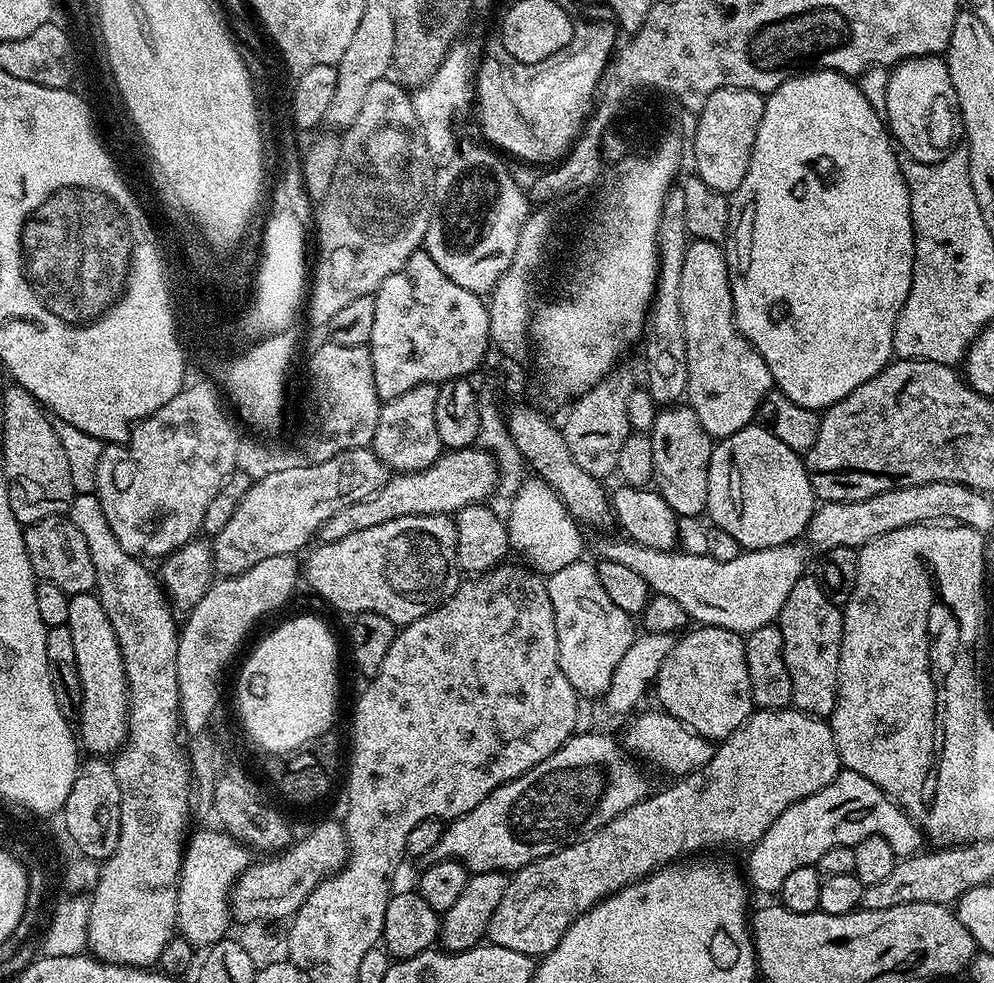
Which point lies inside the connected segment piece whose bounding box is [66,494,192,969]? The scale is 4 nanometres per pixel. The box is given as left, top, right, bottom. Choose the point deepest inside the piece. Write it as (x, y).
(132, 909)

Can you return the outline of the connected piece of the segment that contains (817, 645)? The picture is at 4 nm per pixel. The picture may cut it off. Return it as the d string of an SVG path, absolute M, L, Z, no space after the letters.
M806 574L794 582L786 606L782 606L778 627L784 643L784 661L792 687L791 707L817 718L831 717L840 689L840 647L844 633L844 613L822 590L815 575Z

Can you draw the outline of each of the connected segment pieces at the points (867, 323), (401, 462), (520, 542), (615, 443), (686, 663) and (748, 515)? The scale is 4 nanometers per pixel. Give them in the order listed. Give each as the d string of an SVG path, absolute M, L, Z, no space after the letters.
M820 68L819 70L815 70L816 72L808 71L812 70L804 70L795 76L791 76L786 82L782 82L782 86L778 86L773 92L767 93L764 102L762 126L758 126L758 138L754 138L754 150L750 158L750 170L746 170L746 178L742 178L742 186L738 186L738 190L731 193L730 196L730 226L728 227L726 251L728 253L728 285L732 291L732 313L736 316L736 326L739 328L741 334L756 347L758 354L766 362L766 366L772 375L773 385L782 394L786 394L786 398L790 398L790 402L798 402L798 406L806 406L813 410L827 410L842 398L849 396L854 390L858 390L858 386L862 386L862 382L870 382L870 378L877 376L893 359L892 339L894 338L894 330L896 329L896 319L906 302L906 298L910 294L910 282L914 274L916 235L914 234L914 226L912 225L910 194L906 186L906 178L900 169L900 156L894 147L894 141L886 127L885 117L879 116L874 110L874 106L870 106L870 102L866 102L866 94L862 94L859 83L853 77L843 76L840 72L832 72L828 68Z
M419 384L414 386L414 390L406 390L398 398L387 401L381 407L378 418L378 430L374 430L374 438L371 442L371 449L378 454L378 458L383 464L387 464L389 469L396 472L417 472L426 470L440 457L442 445L438 438L438 422L434 422L434 406L438 406L438 387L435 384Z
M539 478L525 479L516 496L510 500L507 506L509 506L508 516L506 512L508 547L513 553L517 552L521 556L519 559L533 572L547 578L554 575L558 570L566 570L566 566L577 563L583 557L580 556L584 552L584 542L578 532L580 530L579 525L566 510L564 503L556 496L555 490L544 480Z
M617 366L607 376L586 389L571 401L572 409L564 416L562 431L566 438L566 446L570 446L570 454L574 454L574 462L586 470L586 474L597 478L612 476L618 466L618 454L626 443L626 438L633 431L630 418L626 418L626 402L630 394L638 386L638 376L625 366Z
M696 626L693 629L675 641L662 662L654 681L654 692L656 688L659 707L669 716L681 720L700 736L719 742L742 727L754 711L750 670L744 653L745 637L725 628Z
M753 422L713 447L706 516L715 527L731 534L741 549L773 548L799 541L817 507L801 453L790 450L768 428Z

